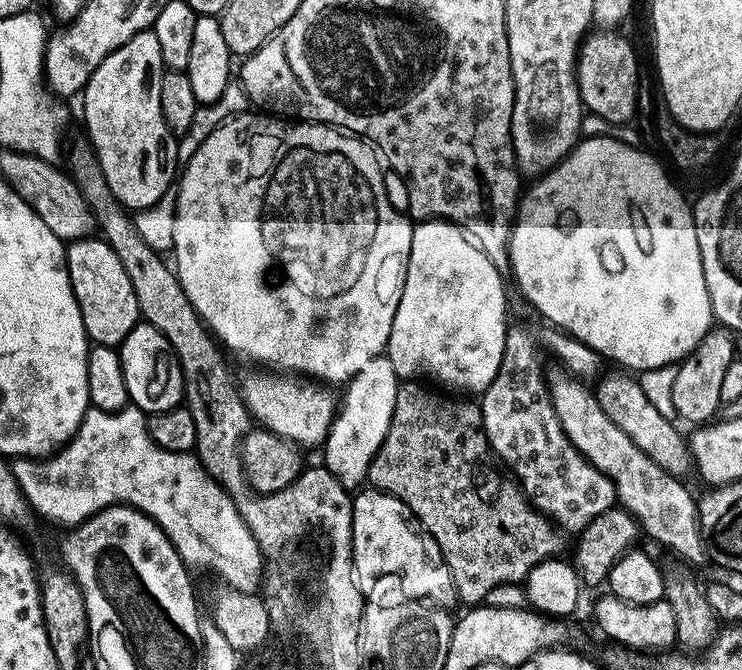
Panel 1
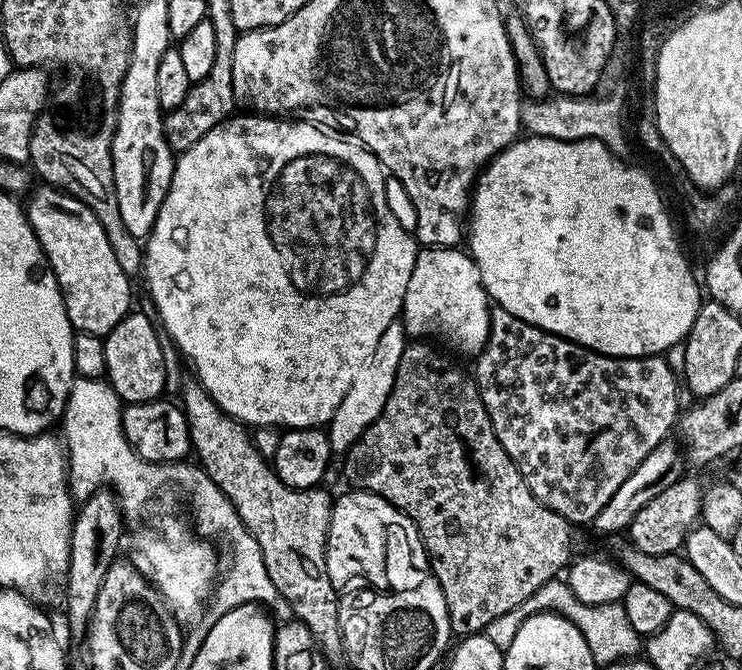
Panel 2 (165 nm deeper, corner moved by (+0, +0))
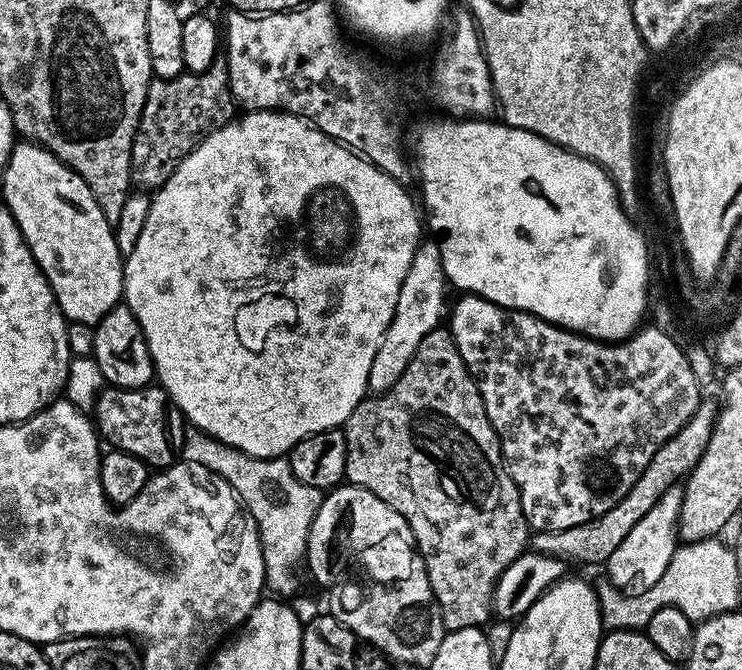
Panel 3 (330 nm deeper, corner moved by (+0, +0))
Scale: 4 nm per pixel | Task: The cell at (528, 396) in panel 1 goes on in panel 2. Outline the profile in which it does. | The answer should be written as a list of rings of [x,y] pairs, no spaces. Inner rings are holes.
[[[493,307],[491,314],[488,341],[484,351],[479,353],[474,360],[476,363],[474,379],[477,388],[480,389],[480,397],[486,406],[488,416],[495,422],[496,436],[519,468],[526,486],[530,486],[534,498],[538,498],[538,502],[542,502],[542,506],[554,510],[573,525],[591,525],[592,519],[598,514],[598,510],[602,510],[602,506],[606,506],[606,502],[610,502],[610,498],[614,498],[614,490],[618,490],[618,486],[622,486],[622,482],[626,482],[626,478],[630,478],[630,474],[638,466],[638,462],[642,462],[642,458],[646,458],[646,454],[650,454],[650,450],[654,450],[654,446],[658,446],[663,440],[669,439],[671,432],[668,431],[671,428],[673,431],[677,427],[678,417],[682,412],[679,404],[681,381],[667,364],[663,355],[603,356],[600,352],[591,352],[590,349],[575,344],[573,340],[556,336],[554,333],[542,330],[530,322],[522,322],[522,318],[510,314],[505,308]]]

